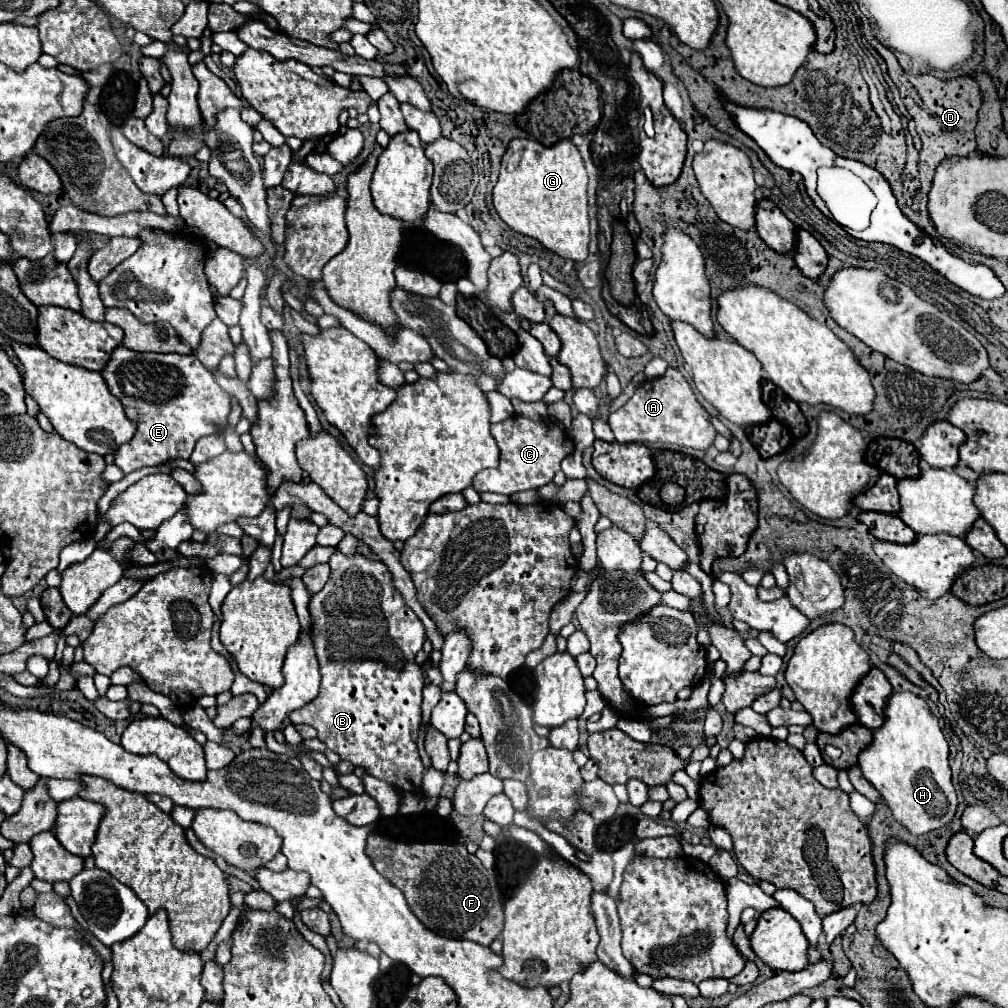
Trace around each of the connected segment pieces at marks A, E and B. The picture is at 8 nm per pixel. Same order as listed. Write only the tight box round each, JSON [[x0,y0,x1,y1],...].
[[609,368,717,450],[101,346,231,474],[289,550,425,796]]

